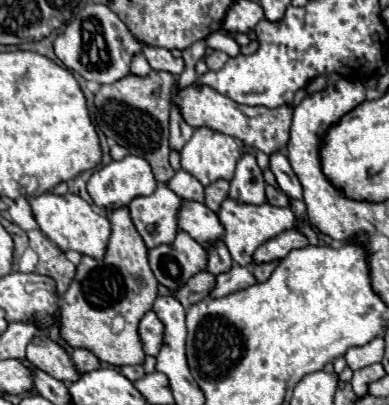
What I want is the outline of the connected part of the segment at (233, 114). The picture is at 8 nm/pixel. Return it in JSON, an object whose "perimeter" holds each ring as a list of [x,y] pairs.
{"perimeter":[[[188,85],[178,87],[172,93],[172,103],[180,109],[184,121],[190,127],[210,127],[214,131],[226,133],[238,141],[242,141],[248,147],[254,147],[258,151],[264,151],[266,155],[272,155],[272,151],[284,151],[288,143],[290,123],[292,123],[292,109],[288,105],[268,109],[268,107],[250,107],[250,105],[238,105],[226,95],[220,95],[212,87],[206,85]]]}

